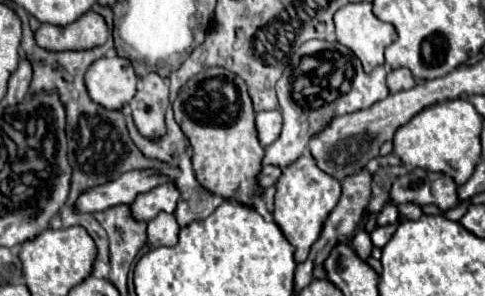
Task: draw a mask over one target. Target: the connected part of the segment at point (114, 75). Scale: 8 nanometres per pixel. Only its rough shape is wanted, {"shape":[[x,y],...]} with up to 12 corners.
{"shape":[[102,57],[84,81],[90,99],[114,111],[134,97],[128,59]]}

